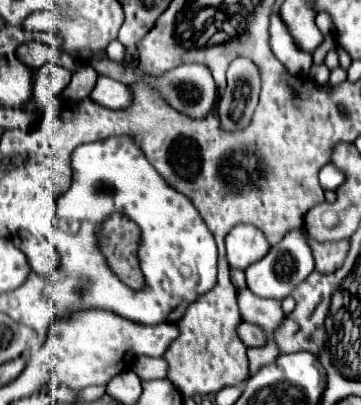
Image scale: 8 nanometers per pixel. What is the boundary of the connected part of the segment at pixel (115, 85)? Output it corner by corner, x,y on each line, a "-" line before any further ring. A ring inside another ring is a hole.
99,76
97,86
91,92
91,98
97,104
105,104
107,108
127,108
133,100
131,96
127,96
127,88
121,82
111,80
107,76

